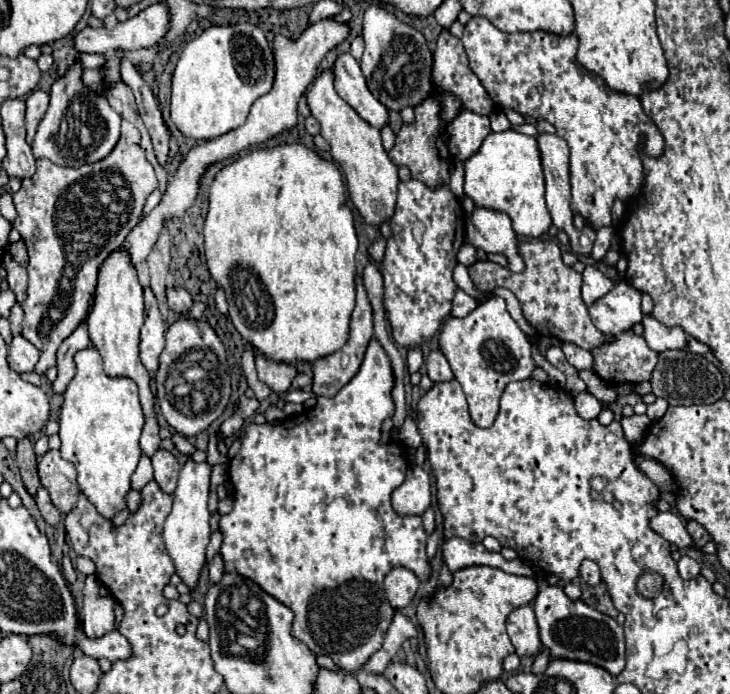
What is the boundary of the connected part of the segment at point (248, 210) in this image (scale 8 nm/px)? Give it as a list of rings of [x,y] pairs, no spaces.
[[[284,144],[270,150],[252,150],[246,156],[234,160],[232,164],[224,166],[212,188],[210,188],[210,208],[204,222],[204,246],[206,246],[206,260],[212,278],[226,290],[228,298],[228,312],[232,318],[234,328],[240,332],[240,336],[252,344],[256,350],[260,350],[266,358],[276,362],[314,362],[322,356],[328,356],[342,348],[350,336],[350,314],[354,310],[354,296],[356,296],[356,250],[358,250],[358,238],[354,230],[354,218],[350,208],[346,206],[346,190],[342,182],[340,170],[332,164],[320,158],[314,150],[308,150],[304,144]]]

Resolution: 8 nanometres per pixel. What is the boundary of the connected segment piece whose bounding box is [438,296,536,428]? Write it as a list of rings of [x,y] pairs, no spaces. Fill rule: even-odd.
[[[492,296],[490,300],[482,302],[464,318],[450,316],[442,324],[438,344],[440,352],[446,356],[456,380],[460,382],[466,394],[472,422],[480,428],[488,428],[494,424],[504,388],[510,382],[530,378],[536,366],[530,354],[532,346],[526,334],[518,328],[518,324],[506,310],[506,302],[498,296]]]

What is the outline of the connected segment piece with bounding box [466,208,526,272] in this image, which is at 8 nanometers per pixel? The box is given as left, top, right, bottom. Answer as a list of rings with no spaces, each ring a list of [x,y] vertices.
[[[476,208],[466,224],[466,236],[474,248],[508,256],[508,268],[512,272],[522,272],[526,268],[522,256],[518,254],[518,238],[508,214]]]

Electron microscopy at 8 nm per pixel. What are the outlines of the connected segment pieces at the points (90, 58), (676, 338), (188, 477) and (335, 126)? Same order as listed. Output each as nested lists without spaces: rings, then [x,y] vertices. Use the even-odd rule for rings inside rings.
[[[80,54],[78,56],[84,68],[104,68],[106,58],[102,54]]]
[[[644,316],[642,326],[644,326],[642,336],[654,352],[686,348],[686,334],[682,328],[668,328],[668,326],[660,324],[654,316]]]
[[[188,460],[180,470],[178,488],[174,492],[174,506],[164,524],[166,552],[170,554],[170,558],[176,566],[176,574],[190,588],[190,592],[194,592],[198,586],[200,572],[206,564],[206,548],[208,548],[210,534],[212,534],[210,510],[208,510],[208,486],[210,486],[210,466],[206,462],[196,464],[192,460]]]
[[[322,72],[314,84],[308,88],[308,106],[312,116],[322,126],[322,136],[330,144],[332,160],[340,166],[346,176],[350,200],[360,212],[360,216],[370,226],[380,226],[382,222],[392,218],[396,208],[396,192],[398,192],[398,166],[392,164],[388,152],[382,146],[380,130],[372,128],[366,120],[362,120],[356,110],[338,96],[332,84],[332,72]]]

